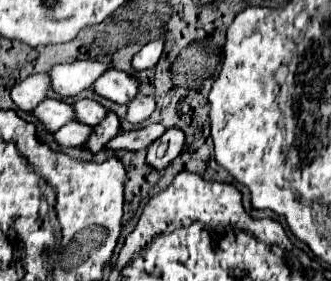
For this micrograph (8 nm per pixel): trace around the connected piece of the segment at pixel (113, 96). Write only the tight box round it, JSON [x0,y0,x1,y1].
[91,68,139,104]

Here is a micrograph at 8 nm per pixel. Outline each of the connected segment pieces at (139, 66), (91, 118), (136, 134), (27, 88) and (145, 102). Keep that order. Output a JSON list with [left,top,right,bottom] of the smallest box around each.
[[131,40,165,72],[73,98,107,126],[105,124,165,152],[11,74,49,112],[125,96,155,126]]

